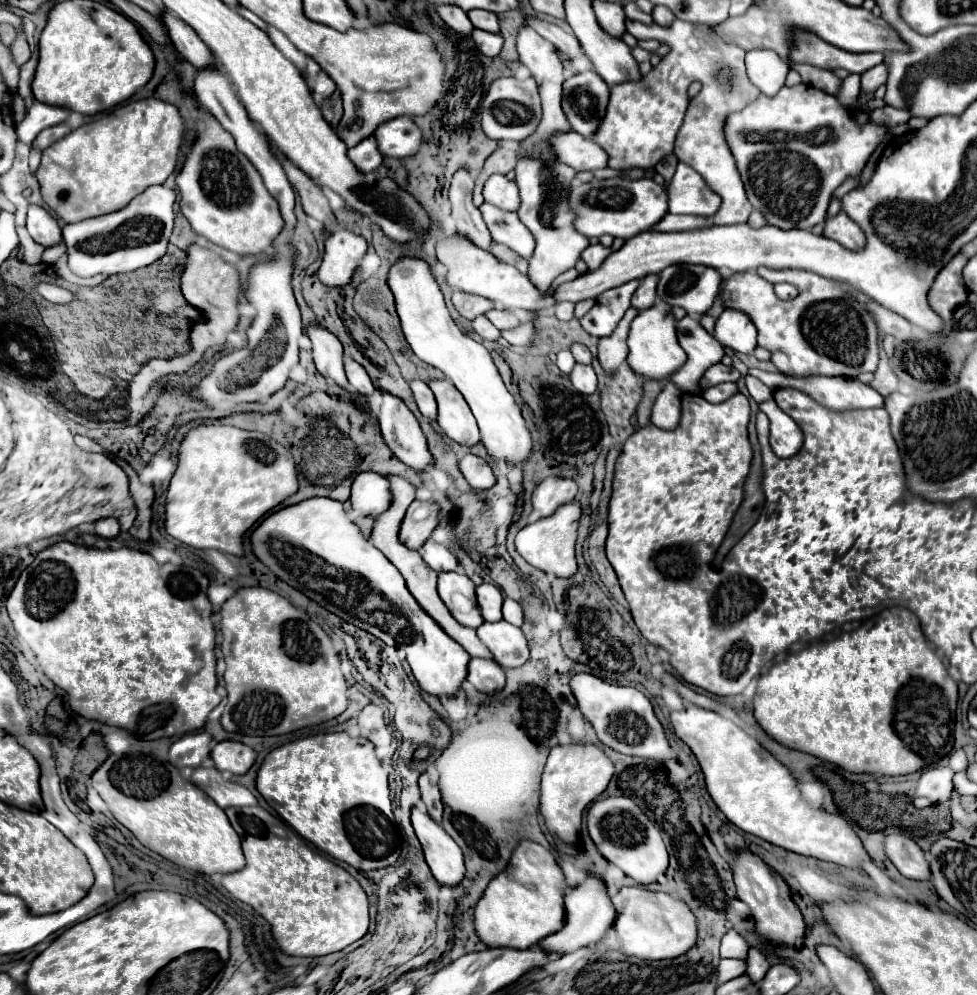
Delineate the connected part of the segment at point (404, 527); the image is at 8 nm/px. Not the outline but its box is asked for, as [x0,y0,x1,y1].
[400,501,438,549]

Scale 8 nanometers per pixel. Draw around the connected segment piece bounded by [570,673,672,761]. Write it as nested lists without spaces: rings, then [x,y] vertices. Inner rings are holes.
[[[576,673],[570,679],[570,689],[574,691],[578,709],[592,723],[598,739],[604,745],[612,747],[614,751],[620,751],[622,755],[638,755],[638,757],[648,757],[656,761],[670,759],[672,749],[666,741],[664,729],[656,719],[650,701],[638,689],[606,683],[588,673]],[[642,713],[644,713],[644,721],[642,721]]]

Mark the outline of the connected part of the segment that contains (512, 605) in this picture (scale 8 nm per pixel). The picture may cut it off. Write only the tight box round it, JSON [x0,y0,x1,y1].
[502,597,524,625]

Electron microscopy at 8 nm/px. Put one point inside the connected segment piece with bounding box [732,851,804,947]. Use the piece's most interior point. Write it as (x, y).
(777, 918)

